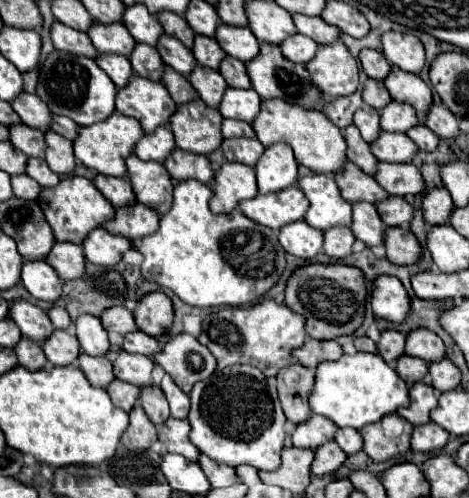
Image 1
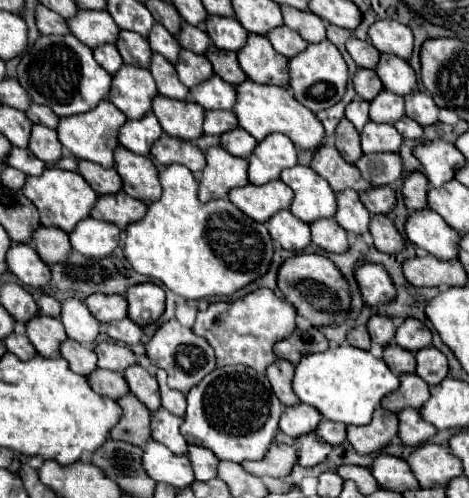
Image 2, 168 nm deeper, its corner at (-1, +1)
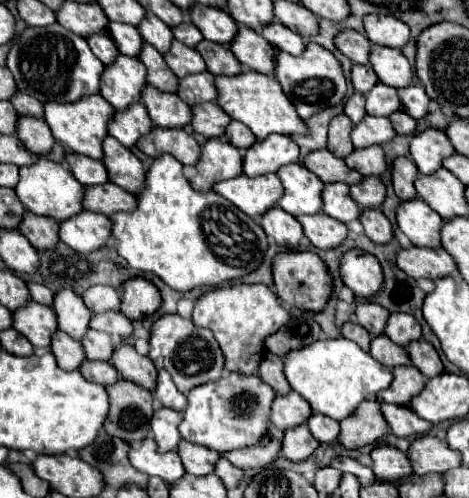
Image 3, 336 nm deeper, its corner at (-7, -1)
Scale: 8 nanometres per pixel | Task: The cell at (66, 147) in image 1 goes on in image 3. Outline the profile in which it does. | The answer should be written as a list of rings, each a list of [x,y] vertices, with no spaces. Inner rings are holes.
[[[20,116],[16,136],[22,140],[22,144],[24,144],[30,152],[34,152],[34,154],[38,154],[38,156],[48,156],[48,154],[52,152],[54,136],[52,136],[50,126],[48,126],[44,120]]]

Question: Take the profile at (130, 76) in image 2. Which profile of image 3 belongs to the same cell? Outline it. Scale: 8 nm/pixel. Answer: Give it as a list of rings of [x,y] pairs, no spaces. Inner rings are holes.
[[[118,56],[116,62],[104,70],[100,96],[104,96],[116,112],[124,112],[128,106],[142,102],[144,86],[148,86],[144,64],[138,58]]]

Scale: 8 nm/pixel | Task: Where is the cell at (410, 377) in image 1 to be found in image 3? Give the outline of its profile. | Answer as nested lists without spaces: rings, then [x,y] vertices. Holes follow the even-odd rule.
[[[376,336],[370,344],[370,354],[384,366],[396,368],[396,366],[408,366],[408,350],[402,346],[396,346],[388,336]]]

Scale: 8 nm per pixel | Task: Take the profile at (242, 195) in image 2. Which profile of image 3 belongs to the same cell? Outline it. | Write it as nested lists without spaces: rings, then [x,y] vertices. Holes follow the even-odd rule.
[[[242,174],[238,178],[216,182],[214,192],[218,192],[234,206],[238,206],[244,214],[254,218],[266,214],[268,208],[276,206],[280,194],[284,194],[284,188],[276,174],[264,174],[258,178],[248,178]]]

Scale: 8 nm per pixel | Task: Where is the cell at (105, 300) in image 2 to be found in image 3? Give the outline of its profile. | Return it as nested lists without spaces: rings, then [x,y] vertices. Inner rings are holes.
[[[92,286],[88,288],[84,294],[84,304],[94,312],[94,314],[100,314],[100,312],[120,312],[120,294],[116,288],[112,286]]]

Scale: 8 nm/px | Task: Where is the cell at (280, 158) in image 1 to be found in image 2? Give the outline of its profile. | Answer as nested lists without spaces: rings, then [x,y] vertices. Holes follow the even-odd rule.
[[[270,134],[256,144],[248,158],[248,180],[250,184],[266,184],[276,180],[282,168],[296,164],[296,146],[288,136]]]

